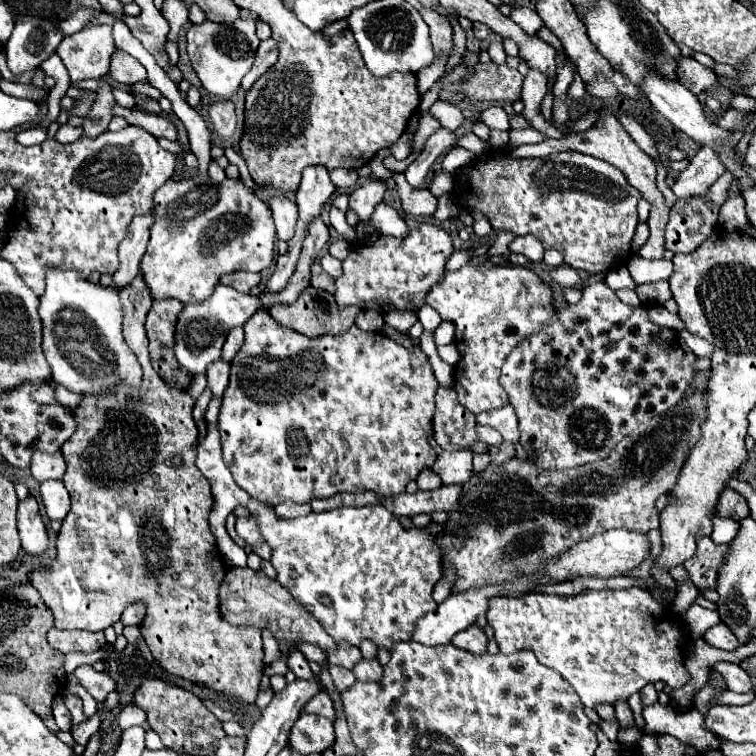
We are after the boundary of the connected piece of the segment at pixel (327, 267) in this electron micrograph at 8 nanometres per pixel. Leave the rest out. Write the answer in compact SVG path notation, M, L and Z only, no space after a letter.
M324 253L324 255L320 257L320 263L322 263L322 267L324 267L324 271L326 271L328 275L332 275L334 279L340 277L340 273L342 273L342 263L340 263L336 257L332 257L330 253Z

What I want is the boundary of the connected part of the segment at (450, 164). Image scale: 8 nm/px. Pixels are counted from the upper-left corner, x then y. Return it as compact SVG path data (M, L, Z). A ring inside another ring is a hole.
M455 147L444 156L442 167L445 172L454 174L458 169L471 163L475 155L463 147Z

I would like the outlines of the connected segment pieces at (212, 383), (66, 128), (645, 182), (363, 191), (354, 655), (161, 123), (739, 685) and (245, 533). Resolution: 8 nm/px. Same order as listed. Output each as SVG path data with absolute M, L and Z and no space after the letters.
M218 359L216 363L212 363L212 367L208 367L206 371L206 379L208 379L208 389L212 391L212 397L222 397L226 385L228 385L228 371L230 371L230 363L224 363L222 359Z
M66 123L60 126L55 139L62 144L73 143L82 137L83 132L82 126L72 127Z
M610 105L602 107L600 113L602 113L602 117L600 117L600 123L596 127L590 127L588 131L584 131L580 135L564 135L562 139L544 139L542 143L536 143L536 145L520 145L520 147L516 147L516 155L518 157L540 157L540 155L550 155L550 153L558 153L558 151L578 151L578 153L586 153L586 155L604 159L604 161L612 163L614 167L618 167L626 175L628 183L640 191L642 199L646 199L650 203L650 217L648 217L650 237L644 243L644 247L640 249L640 257L644 257L644 259L662 259L662 255L666 251L666 247L664 247L664 229L666 229L666 223L668 223L670 207L668 207L664 195L656 187L656 165L634 143L634 139L624 131L624 127L614 117L614 111L610 109Z
M368 179L368 181L364 181L364 185L356 187L350 193L350 205L348 207L358 215L360 221L368 221L372 211L374 211L374 207L382 201L384 191L386 191L384 181Z
M341 640L337 648L327 654L327 659L329 664L338 665L352 671L355 664L362 659L362 654L359 648Z
M114 103L112 113L118 115L118 117L124 117L128 121L128 125L134 125L134 127L148 131L156 139L176 141L176 127L168 117L146 113L146 111L140 111L140 109L126 109L126 107L120 107L118 103Z
M718 661L714 663L714 669L726 679L728 689L736 691L736 693L746 693L752 689L752 681L746 675L746 671L738 665L738 663L730 663L730 661Z
M238 519L236 521L236 533L246 541L246 545L252 547L252 553L256 553L262 559L270 559L270 547L264 545L264 539L260 539L260 533L256 531L256 521L248 519Z

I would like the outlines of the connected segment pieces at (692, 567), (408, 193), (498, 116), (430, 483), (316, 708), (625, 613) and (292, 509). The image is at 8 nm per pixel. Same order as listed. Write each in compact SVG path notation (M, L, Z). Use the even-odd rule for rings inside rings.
M710 537L698 539L698 549L692 559L684 563L684 569L690 581L700 589L716 589L718 569L722 565L722 557L726 553L726 545L716 545Z
M394 173L392 177L396 181L404 213L408 213L410 217L420 217L420 215L432 215L436 211L436 197L426 187L424 189L408 187L408 181L404 179L402 173Z
M498 105L484 109L482 115L480 115L480 121L486 123L490 129L508 129L506 111L502 107L498 107Z
M432 469L422 471L422 473L418 475L416 483L418 483L418 487L420 487L420 489L424 489L424 491L432 491L432 489L436 489L436 487L440 487L440 485L442 485L440 477L438 477Z
M318 693L314 695L302 709L302 713L312 713L312 715L320 715L320 717L326 717L330 721L334 721L336 717L336 711L334 711L334 705L332 705L332 699L328 697L328 693Z
M638 587L624 589L624 591L612 591L612 589L592 591L592 589L584 589L582 593L578 593L578 595L574 595L574 597L560 597L560 595L548 595L548 593L528 593L528 595L518 597L518 599L504 599L504 597L500 597L500 599L492 599L490 611L486 613L486 619L488 619L488 625L494 629L494 639L496 639L498 647L500 647L500 653L502 653L502 655L512 655L512 653L518 653L520 649L530 649L542 665L558 671L558 673L576 689L576 693L580 695L582 703L584 703L586 707L592 707L592 709L596 709L598 705L604 705L604 703L606 703L606 705L614 705L616 701L626 701L632 693L638 693L638 691L640 691L644 685L648 685L648 683L662 681L662 683L666 683L668 687L678 689L678 687L684 687L684 685L690 681L690 673L688 673L688 669L684 667L686 649L688 649L690 641L692 641L692 639L690 639L690 633L686 631L684 625L680 625L680 619L678 619L674 613L670 613L668 609L664 609L648 591L638 589Z
M284 503L284 505L278 505L276 507L276 513L280 513L284 519L286 517L298 517L298 515L308 515L312 509L310 505L296 505L296 503Z

